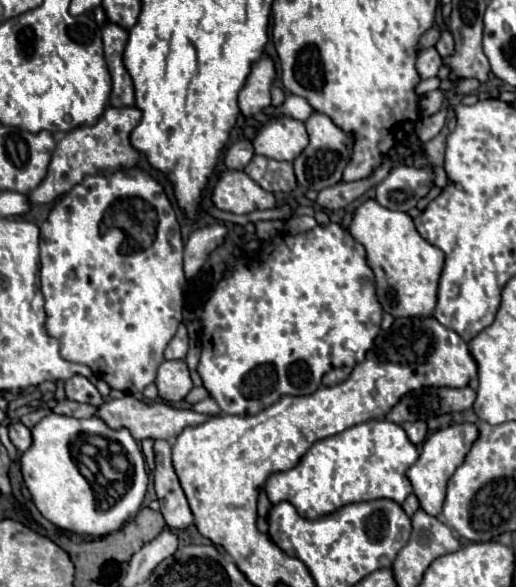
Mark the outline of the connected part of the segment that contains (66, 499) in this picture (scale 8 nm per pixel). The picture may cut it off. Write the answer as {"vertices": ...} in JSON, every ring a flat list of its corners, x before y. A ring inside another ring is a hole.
{"vertices":[[48,414,32,428,32,438,34,438,32,446,20,454,20,472,22,472,26,488,32,494,36,508,54,526,76,532,76,534,106,536,110,532,120,530,124,526,124,522,140,510,144,496,146,496,148,474,146,474,142,450,136,444,136,440,130,436,128,430,110,430,96,416,78,420,78,418,70,418,70,416],[80,434,96,434,106,440,116,440,122,446,122,450,132,466,128,472,128,484,116,484,116,486,112,484,114,492,104,492,104,498,96,496,96,492,92,490,88,480,80,474,76,462,70,456,70,444]]}

